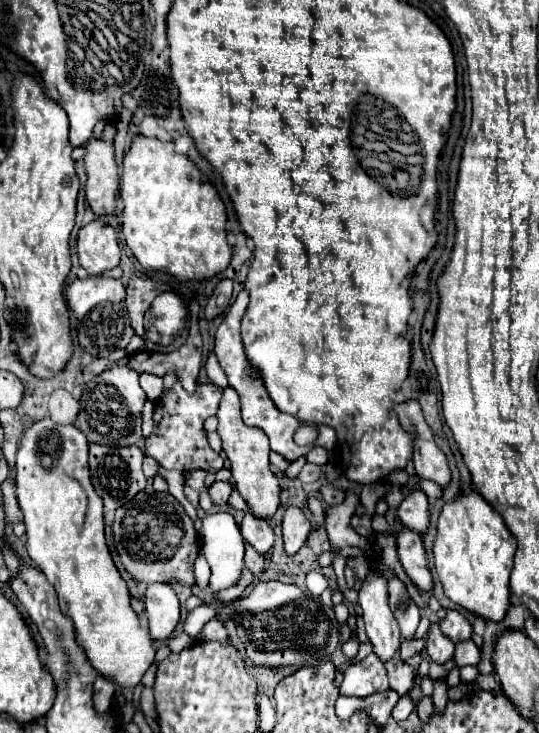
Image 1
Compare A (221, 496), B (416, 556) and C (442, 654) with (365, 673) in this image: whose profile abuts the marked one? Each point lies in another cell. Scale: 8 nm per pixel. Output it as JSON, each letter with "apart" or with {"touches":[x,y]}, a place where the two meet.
{"A":"apart","B":"apart","C":"apart"}

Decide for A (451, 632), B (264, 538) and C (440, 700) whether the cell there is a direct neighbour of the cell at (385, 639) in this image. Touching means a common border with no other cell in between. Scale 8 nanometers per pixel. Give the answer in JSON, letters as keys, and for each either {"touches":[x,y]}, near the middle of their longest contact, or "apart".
{"A":"apart","B":"apart","C":"apart"}

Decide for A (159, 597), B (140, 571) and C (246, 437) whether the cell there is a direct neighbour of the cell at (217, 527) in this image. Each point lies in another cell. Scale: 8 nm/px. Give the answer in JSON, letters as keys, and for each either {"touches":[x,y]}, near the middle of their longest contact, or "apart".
{"A":"apart","B":{"touches":[199,541]},"C":"apart"}

